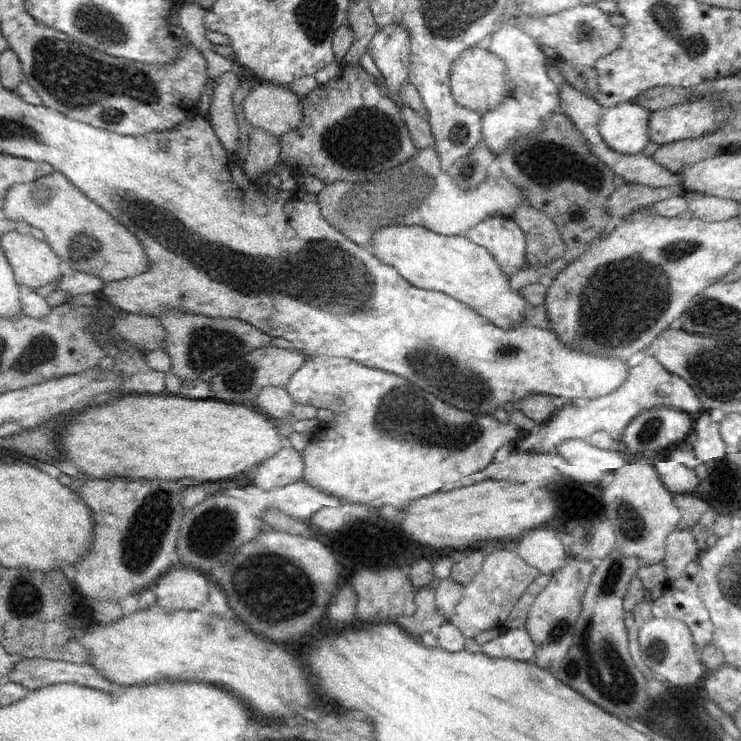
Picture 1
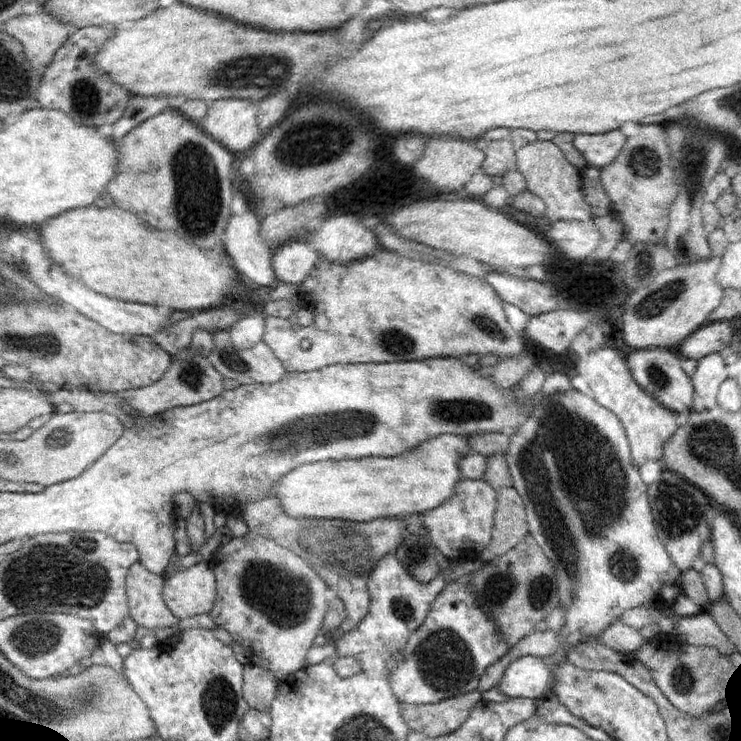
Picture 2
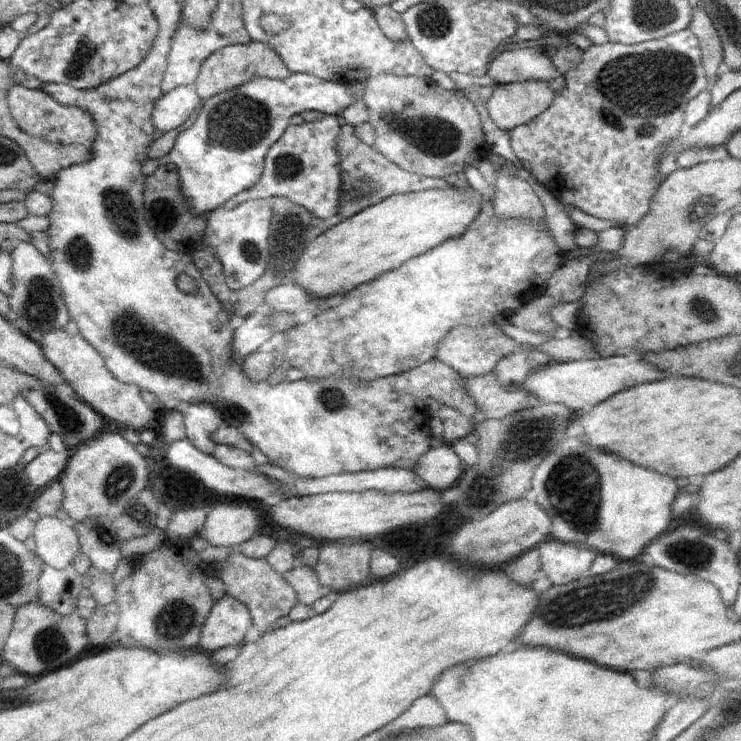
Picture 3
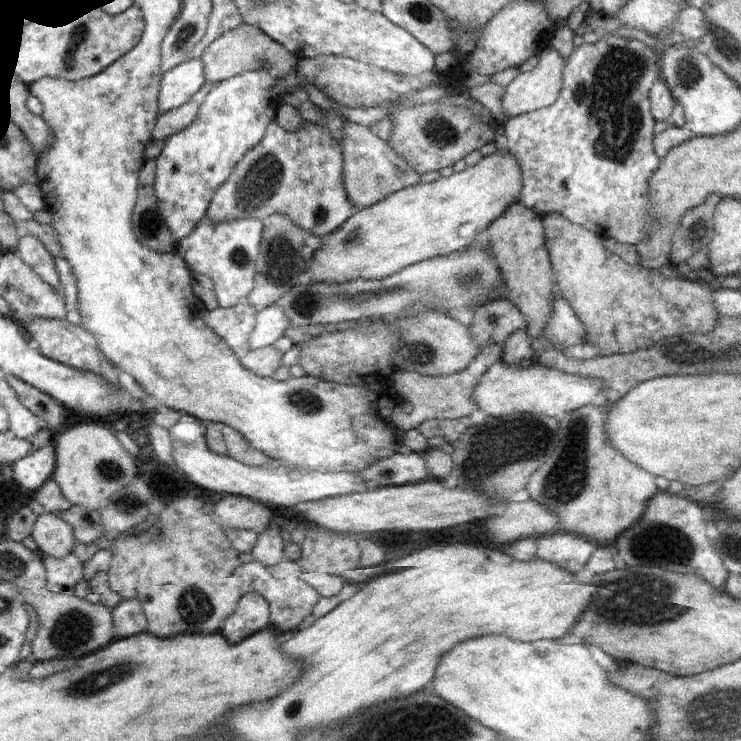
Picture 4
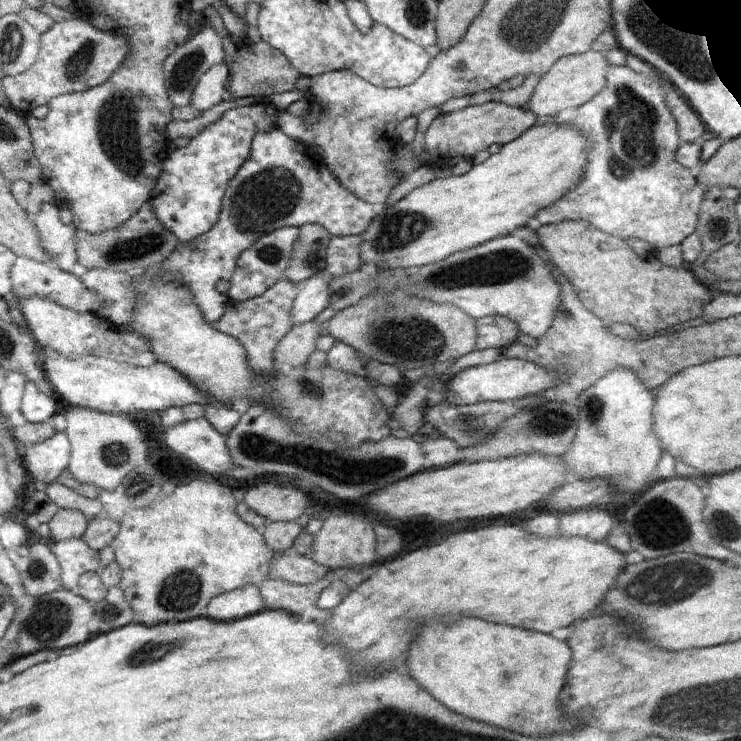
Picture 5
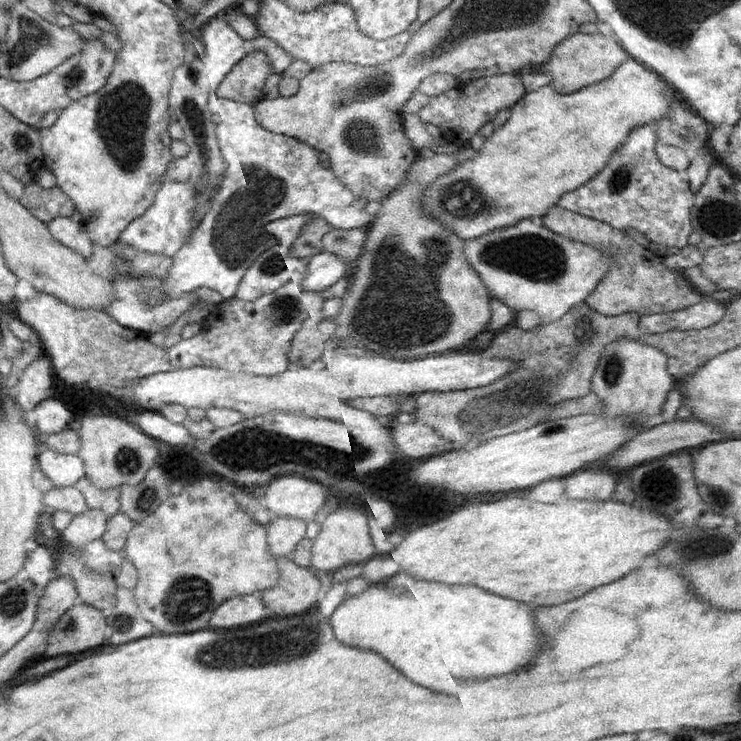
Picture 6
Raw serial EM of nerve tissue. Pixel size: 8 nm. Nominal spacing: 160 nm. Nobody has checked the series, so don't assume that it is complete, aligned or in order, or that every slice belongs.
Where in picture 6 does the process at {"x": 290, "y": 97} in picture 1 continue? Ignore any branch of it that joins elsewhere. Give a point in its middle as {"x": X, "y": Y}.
{"x": 583, "y": 59}

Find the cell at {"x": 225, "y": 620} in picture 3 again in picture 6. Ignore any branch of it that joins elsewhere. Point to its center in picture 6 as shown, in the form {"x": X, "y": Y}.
{"x": 247, "y": 611}

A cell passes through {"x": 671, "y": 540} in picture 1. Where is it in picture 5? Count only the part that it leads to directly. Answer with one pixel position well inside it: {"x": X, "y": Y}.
{"x": 69, "y": 524}

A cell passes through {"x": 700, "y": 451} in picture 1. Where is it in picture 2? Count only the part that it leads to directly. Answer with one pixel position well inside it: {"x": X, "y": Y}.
{"x": 706, "y": 374}

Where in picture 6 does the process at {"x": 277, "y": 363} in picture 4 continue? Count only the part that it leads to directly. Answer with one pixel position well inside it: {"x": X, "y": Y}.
{"x": 311, "y": 343}

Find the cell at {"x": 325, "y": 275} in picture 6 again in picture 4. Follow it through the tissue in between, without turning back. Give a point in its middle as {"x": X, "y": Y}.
{"x": 271, "y": 324}

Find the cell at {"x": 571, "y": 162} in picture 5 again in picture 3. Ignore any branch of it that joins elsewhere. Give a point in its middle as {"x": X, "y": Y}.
{"x": 358, "y": 249}

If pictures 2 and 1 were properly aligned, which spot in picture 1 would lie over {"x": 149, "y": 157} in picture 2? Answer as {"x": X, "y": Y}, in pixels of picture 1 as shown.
{"x": 100, "y": 533}

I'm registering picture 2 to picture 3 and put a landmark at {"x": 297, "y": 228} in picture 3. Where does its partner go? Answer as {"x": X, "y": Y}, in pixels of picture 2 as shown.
{"x": 413, "y": 525}

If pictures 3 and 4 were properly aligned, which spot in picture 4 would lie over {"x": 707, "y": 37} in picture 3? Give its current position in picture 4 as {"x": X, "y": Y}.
{"x": 675, "y": 21}

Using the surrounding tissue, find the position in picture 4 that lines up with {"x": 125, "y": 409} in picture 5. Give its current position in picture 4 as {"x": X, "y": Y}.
{"x": 115, "y": 414}

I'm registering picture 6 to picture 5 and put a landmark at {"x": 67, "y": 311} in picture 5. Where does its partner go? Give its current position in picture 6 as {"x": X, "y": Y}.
{"x": 68, "y": 329}

